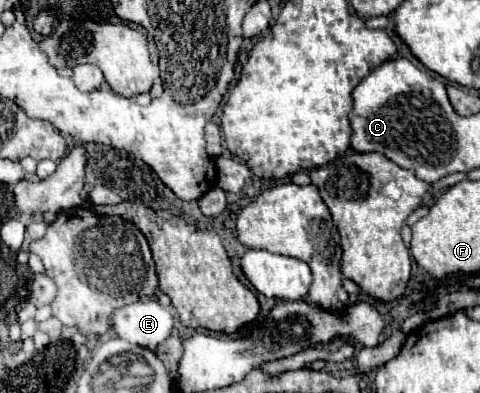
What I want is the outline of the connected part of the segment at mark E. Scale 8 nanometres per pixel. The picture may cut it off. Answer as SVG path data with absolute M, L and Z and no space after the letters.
M154 299L136 301L112 313L112 329L120 339L152 351L172 333L172 327L172 313Z

